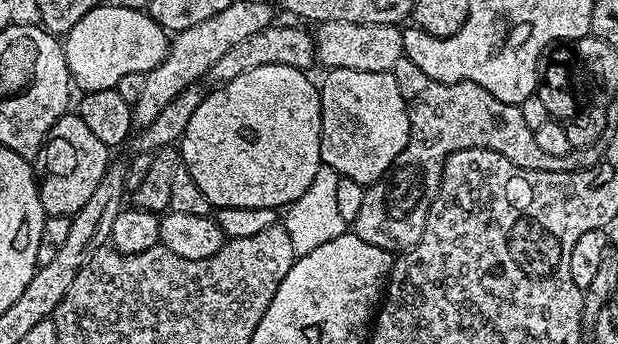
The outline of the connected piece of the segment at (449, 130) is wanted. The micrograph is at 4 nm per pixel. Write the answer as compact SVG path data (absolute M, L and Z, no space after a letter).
M406 57L400 58L390 73L398 80L398 88L402 88L402 100L408 109L412 127L404 151L395 158L387 173L367 187L362 196L362 208L354 223L354 233L366 240L366 244L374 244L374 248L389 252L403 252L418 244L424 231L426 199L430 188L439 186L446 160L459 150L493 150L523 170L566 172L581 169L581 151L571 149L562 156L542 152L520 107L490 96L486 88L472 81L430 80L418 64Z

